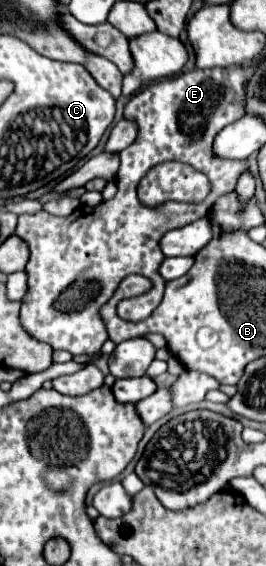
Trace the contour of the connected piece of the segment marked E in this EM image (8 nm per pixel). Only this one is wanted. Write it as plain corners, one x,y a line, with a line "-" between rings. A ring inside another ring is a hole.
242,66
232,68
208,68
208,70
190,70
184,74
174,76
172,80
162,80
150,84
146,90
132,96
132,100
124,108
124,118
134,120
138,124
138,138
134,144
130,144
126,150
120,152
120,170
116,176
118,192
112,200
106,200
98,204
96,208
80,206
76,212
72,212
68,218
52,216
44,210
36,214
22,214
18,218
16,236
22,238
30,248
30,260
26,264
26,276
28,276
28,290
22,298
22,310
20,310
20,322
24,330
40,340
52,346
52,350
68,350
70,354
96,354
100,352
102,344
108,340
106,326
100,318
100,306
104,306
112,294
116,292
118,284
128,274
142,274
148,276
154,284
150,290
154,296
154,308
160,304
160,298
164,294
166,280
160,276
160,264
164,262
164,254
160,250
160,238
174,228
182,228
190,224
192,220
204,218
210,210
210,206
220,198
222,194
234,192
236,182
244,170
248,170
246,162
240,160
220,160
216,154
212,154
212,142
216,134
242,118
246,114
244,108
244,94
246,94
246,82
248,74
-
176,160
194,166
196,170
202,170
202,174
210,180
210,194
201,203
188,203
168,201
160,206
144,206
136,196
136,186
140,178
156,164

